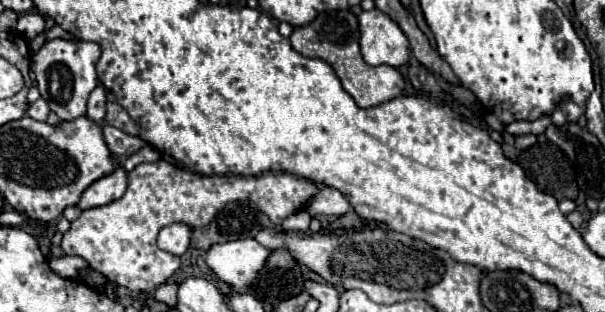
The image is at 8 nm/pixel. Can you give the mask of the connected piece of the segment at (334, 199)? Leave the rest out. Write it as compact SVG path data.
M322 187L318 191L318 195L314 195L314 199L310 199L306 209L312 217L316 217L316 215L344 215L350 211L350 203L340 191L332 189L332 187Z

